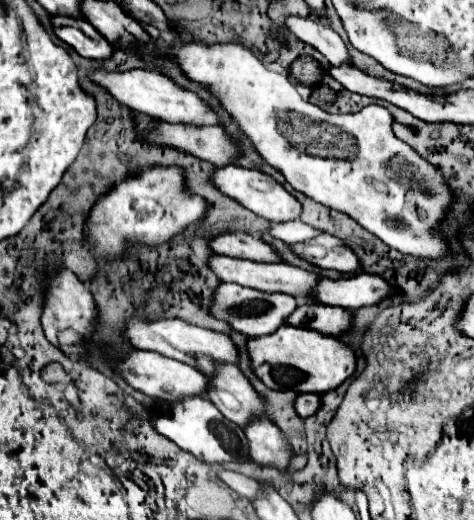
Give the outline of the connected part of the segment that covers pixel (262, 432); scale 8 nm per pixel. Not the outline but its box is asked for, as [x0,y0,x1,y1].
[244,420,290,472]

